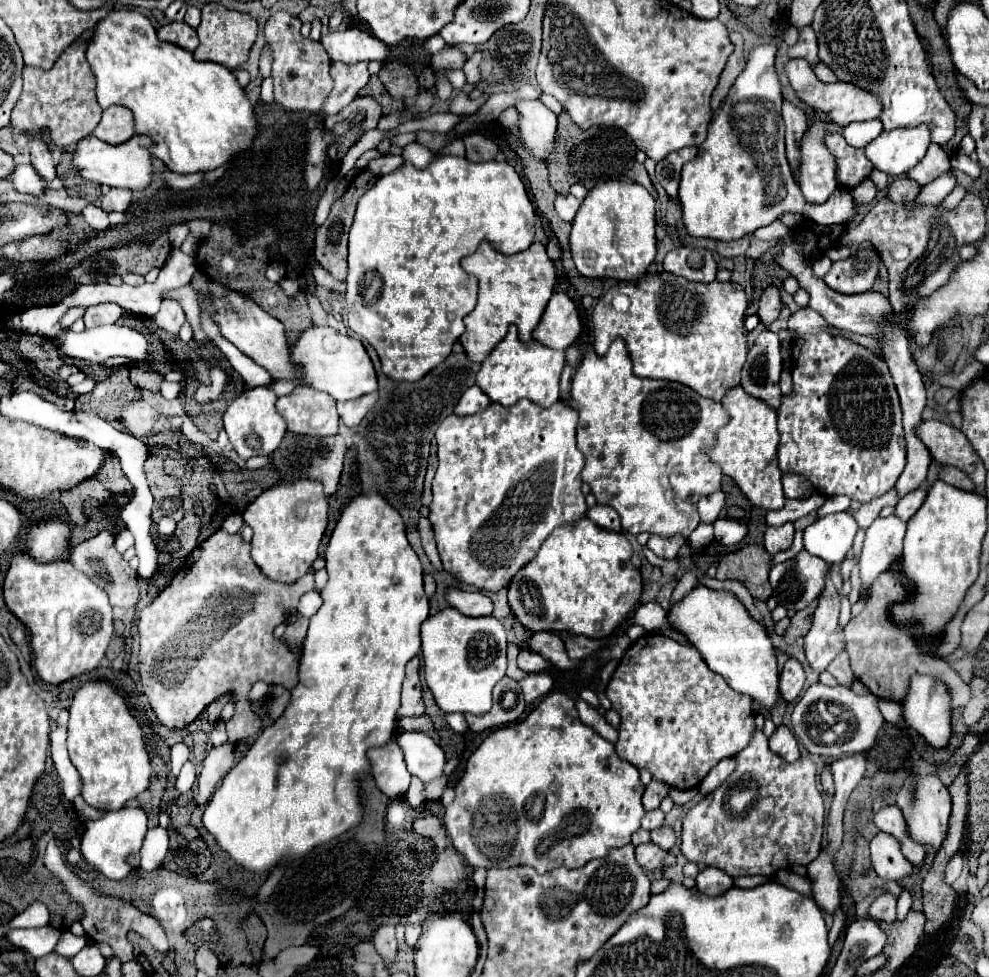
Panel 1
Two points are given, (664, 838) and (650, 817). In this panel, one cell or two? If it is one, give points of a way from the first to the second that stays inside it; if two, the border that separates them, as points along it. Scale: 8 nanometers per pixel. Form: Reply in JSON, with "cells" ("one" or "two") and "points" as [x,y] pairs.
{"cells":"two","points":[[650,833],[653,830],[657,830],[657,828],[664,826]]}

